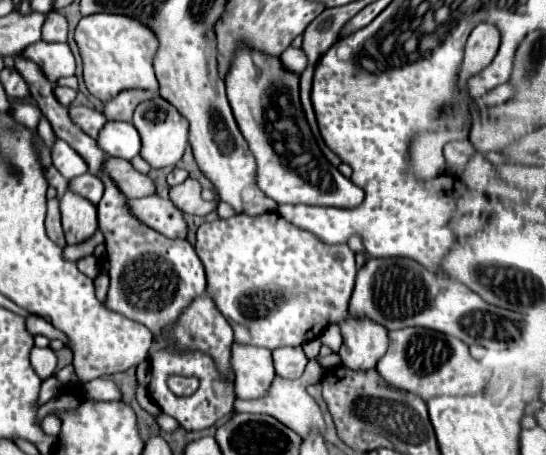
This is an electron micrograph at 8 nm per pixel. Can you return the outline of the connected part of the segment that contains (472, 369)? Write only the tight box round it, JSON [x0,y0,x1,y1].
[376,328,490,400]

